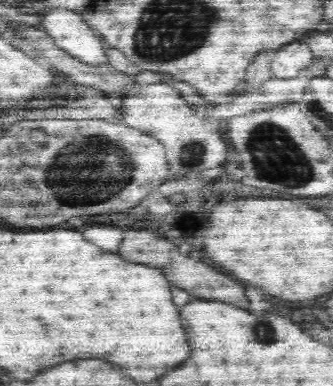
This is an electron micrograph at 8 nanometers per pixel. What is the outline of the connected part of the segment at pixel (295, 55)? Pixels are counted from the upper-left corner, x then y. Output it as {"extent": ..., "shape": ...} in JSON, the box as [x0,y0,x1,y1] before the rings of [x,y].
{"extent":[272,40,315,78],"shape":[[[299,40],[282,45],[272,57],[272,77],[296,78],[302,70],[310,68],[315,59],[310,47]]]}

